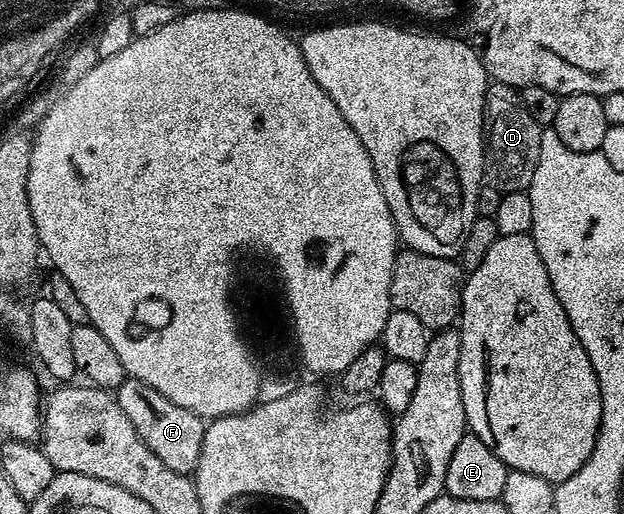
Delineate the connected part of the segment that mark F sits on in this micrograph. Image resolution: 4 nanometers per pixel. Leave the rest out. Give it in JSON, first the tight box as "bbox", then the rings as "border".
{"bbox":[116,379,207,474],"border":[[[127,379],[125,383],[116,390],[118,406],[128,415],[128,423],[136,427],[136,435],[144,439],[148,451],[164,463],[164,467],[172,467],[177,473],[193,474],[200,463],[200,451],[204,443],[207,422],[197,417],[188,407],[179,407],[172,403],[172,399],[164,399],[160,391],[148,387],[148,383]]]}

